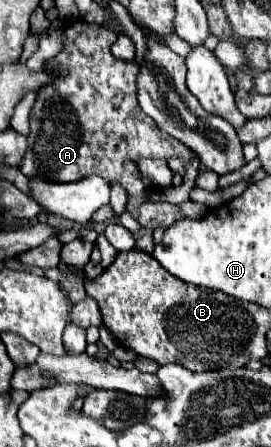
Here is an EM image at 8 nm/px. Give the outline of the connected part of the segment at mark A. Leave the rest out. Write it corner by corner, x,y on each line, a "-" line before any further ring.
76,19
66,23
64,29
66,47
48,63
62,67
58,79
38,91
34,117
30,113
28,149
20,161
20,171
26,177
42,181
68,183
80,181
88,175
100,175
108,183
120,183
128,191
126,209
136,217
138,205
146,201
152,184
138,177
136,157
182,157
188,161
192,151
164,133
156,121
152,121
138,105
136,79
140,67
134,61
116,59
110,53
110,45
116,41
116,33

